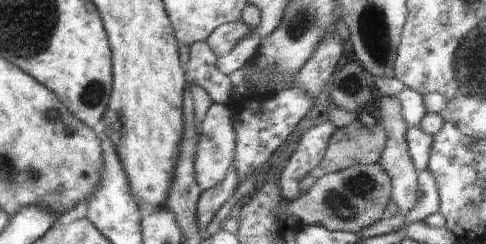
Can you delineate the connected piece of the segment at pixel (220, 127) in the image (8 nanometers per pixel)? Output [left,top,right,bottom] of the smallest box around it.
[193,104,236,191]

